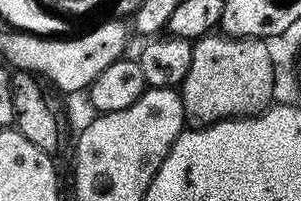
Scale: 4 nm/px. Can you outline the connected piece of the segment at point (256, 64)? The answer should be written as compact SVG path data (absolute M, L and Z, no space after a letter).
M219 32L206 34L193 45L193 60L185 75L179 95L185 108L185 123L192 130L200 130L227 118L250 118L263 113L272 105L275 94L275 58L262 38L233 38Z

